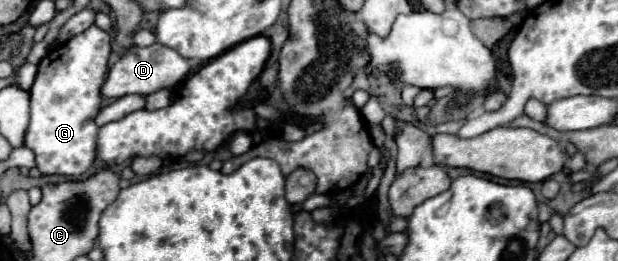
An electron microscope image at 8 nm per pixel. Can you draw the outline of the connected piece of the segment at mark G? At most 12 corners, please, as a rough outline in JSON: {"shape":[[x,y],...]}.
{"shape":[[110,36],[50,50],[24,146],[42,174],[94,162]]}

